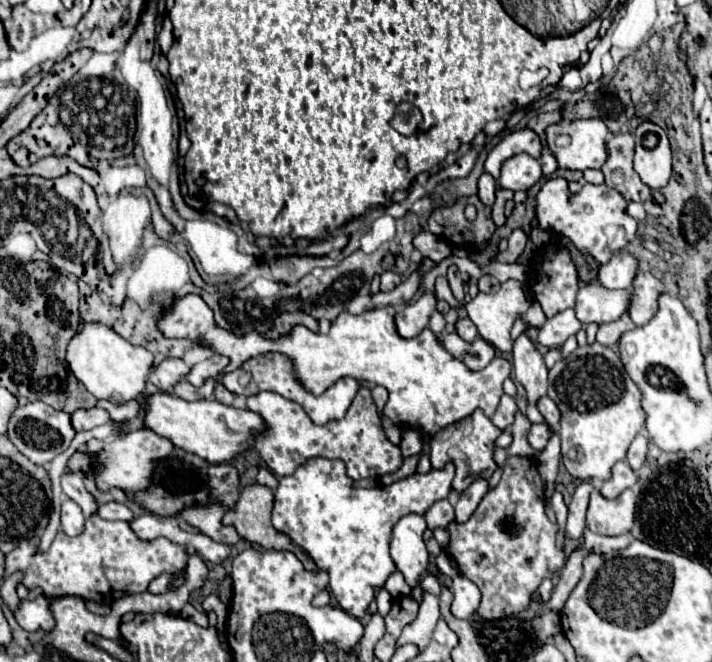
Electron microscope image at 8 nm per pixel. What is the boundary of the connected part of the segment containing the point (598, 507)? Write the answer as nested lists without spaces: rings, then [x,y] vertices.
[[[632,489],[622,491],[616,499],[604,499],[598,491],[590,495],[590,507],[586,525],[600,535],[622,535],[632,529],[636,513],[636,493]]]

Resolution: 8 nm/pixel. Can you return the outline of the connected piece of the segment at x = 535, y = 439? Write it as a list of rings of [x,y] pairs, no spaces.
[[[534,423],[534,425],[528,429],[528,443],[530,443],[536,451],[542,451],[542,449],[546,447],[548,437],[550,437],[550,433],[548,433],[548,427],[546,427],[546,425]]]

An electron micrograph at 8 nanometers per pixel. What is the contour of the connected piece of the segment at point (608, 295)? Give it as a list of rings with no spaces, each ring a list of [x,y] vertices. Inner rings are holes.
[[[594,281],[580,287],[574,311],[580,323],[602,325],[616,321],[622,313],[626,313],[628,303],[630,303],[630,289],[612,291]]]

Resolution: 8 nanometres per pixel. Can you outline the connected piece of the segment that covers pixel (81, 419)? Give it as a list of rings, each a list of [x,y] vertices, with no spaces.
[[[92,407],[92,409],[78,409],[72,413],[72,427],[76,433],[94,429],[98,425],[104,425],[110,421],[108,411],[100,409],[100,407]]]

